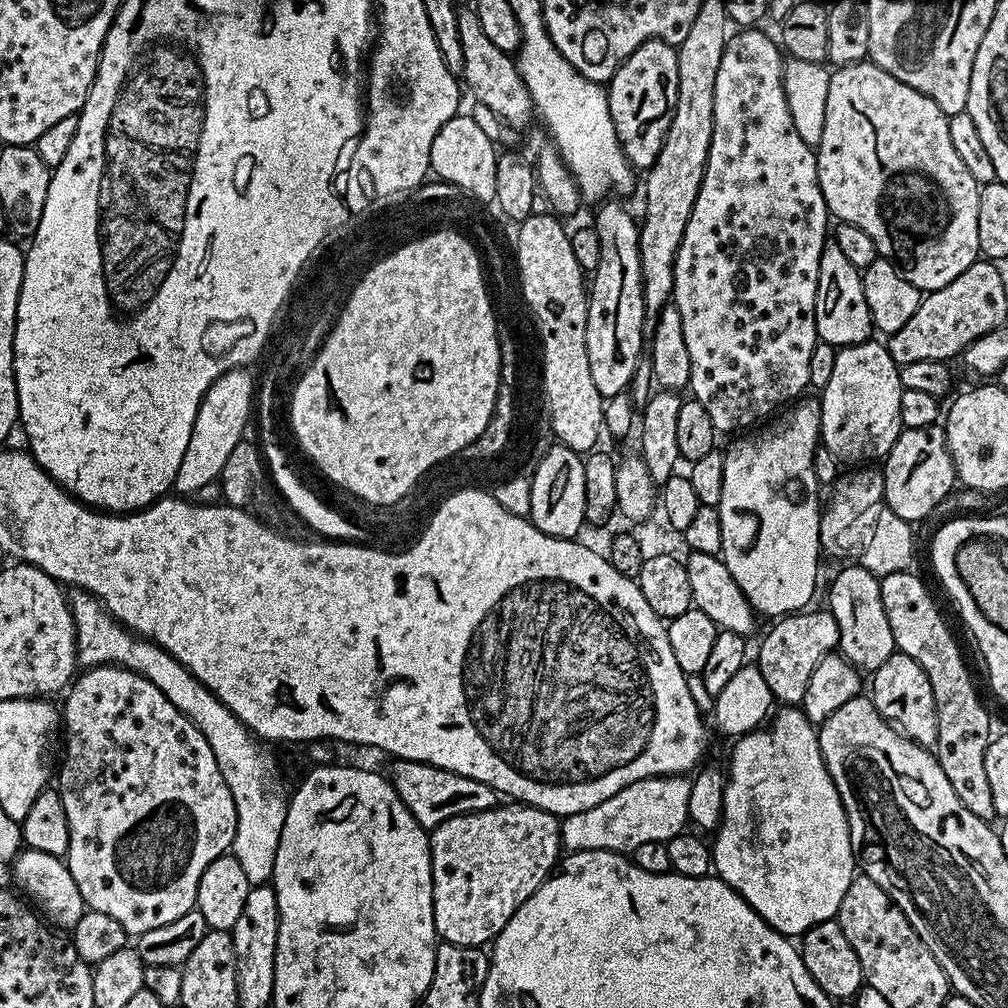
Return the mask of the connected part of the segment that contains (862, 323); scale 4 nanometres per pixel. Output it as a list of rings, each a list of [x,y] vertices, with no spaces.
[[[835,238],[824,241],[822,262],[818,262],[818,294],[814,302],[816,339],[837,349],[860,344],[873,335],[870,306],[866,306],[866,290],[861,269],[854,267],[842,254]]]

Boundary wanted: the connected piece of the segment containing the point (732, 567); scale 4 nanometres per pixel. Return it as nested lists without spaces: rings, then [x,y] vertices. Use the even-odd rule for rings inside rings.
[[[816,398],[803,400],[793,403],[785,416],[777,415],[768,422],[773,424],[766,425],[761,432],[752,430],[736,438],[741,440],[734,441],[724,452],[719,506],[722,518],[720,556],[726,570],[734,574],[734,582],[738,582],[753,612],[761,617],[791,616],[793,612],[807,609],[816,592],[816,571],[820,568],[820,554],[822,556],[819,540],[822,502],[820,504],[820,496],[816,493],[818,485],[814,474],[814,454],[820,444],[820,401]]]

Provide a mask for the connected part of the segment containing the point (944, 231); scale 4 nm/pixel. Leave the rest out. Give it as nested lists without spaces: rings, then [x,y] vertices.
[[[861,62],[839,65],[830,75],[830,90],[826,90],[826,122],[822,126],[822,138],[815,153],[818,182],[829,213],[837,221],[858,226],[858,230],[866,230],[866,234],[870,234],[870,242],[874,242],[877,253],[883,259],[892,261],[899,268],[901,274],[913,286],[920,289],[921,293],[927,294],[954,282],[954,278],[958,278],[958,274],[962,274],[962,270],[969,268],[980,256],[978,198],[980,197],[981,185],[977,184],[976,179],[970,175],[970,170],[966,170],[962,158],[958,158],[958,153],[950,142],[948,117],[934,101],[926,98],[926,94],[906,86],[906,82],[898,82],[898,78],[894,78],[877,64]]]

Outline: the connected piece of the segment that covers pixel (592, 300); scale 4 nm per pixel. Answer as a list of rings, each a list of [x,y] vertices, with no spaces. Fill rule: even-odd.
[[[611,200],[597,207],[601,208],[597,210],[594,221],[602,255],[598,258],[596,271],[590,276],[586,318],[586,354],[590,358],[590,378],[594,378],[598,394],[605,398],[617,395],[631,385],[636,364],[642,359],[640,347],[646,344],[638,220],[618,201]]]

